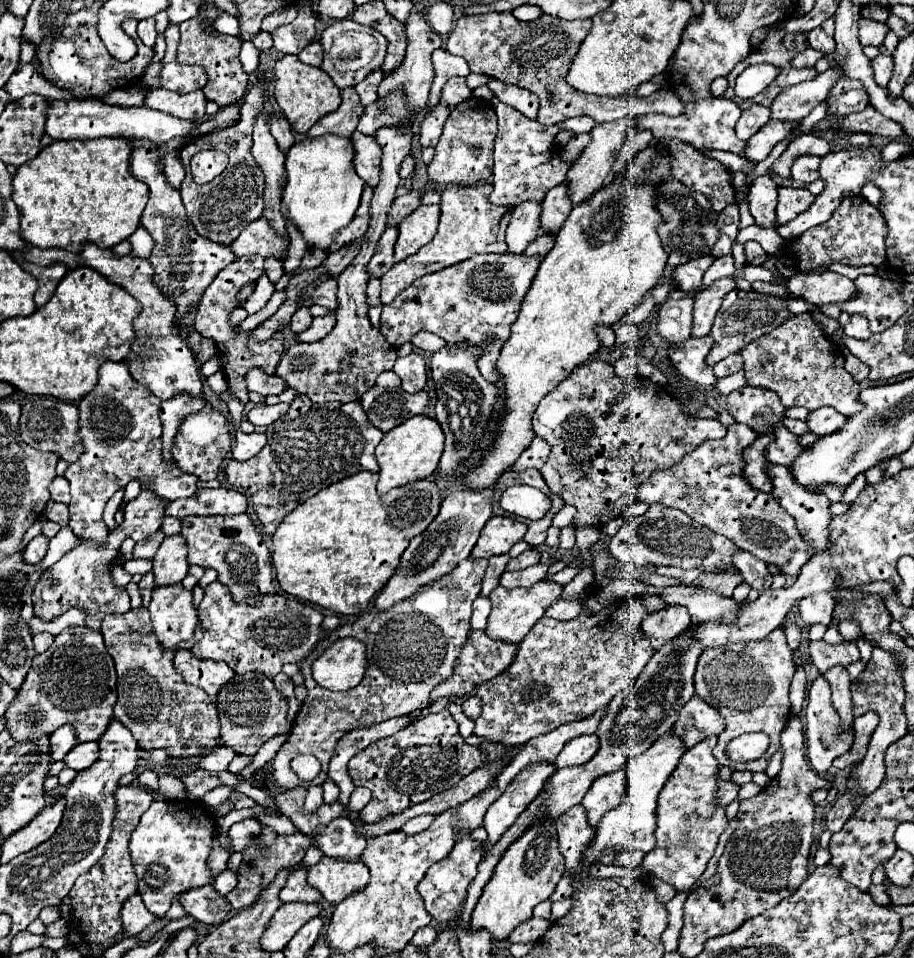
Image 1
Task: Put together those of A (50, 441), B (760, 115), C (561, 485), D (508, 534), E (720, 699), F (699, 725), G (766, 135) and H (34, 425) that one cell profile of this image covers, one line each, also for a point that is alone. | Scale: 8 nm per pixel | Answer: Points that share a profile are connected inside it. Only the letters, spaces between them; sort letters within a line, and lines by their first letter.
A H
B
C
D
E
F
G

